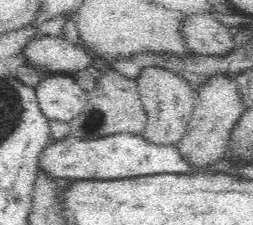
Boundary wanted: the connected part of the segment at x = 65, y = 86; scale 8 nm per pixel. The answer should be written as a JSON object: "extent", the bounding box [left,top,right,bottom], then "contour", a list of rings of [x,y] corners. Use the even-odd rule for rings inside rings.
{"extent":[35,74,88,122],"contour":[[[52,74],[35,89],[41,112],[50,121],[71,122],[83,113],[88,103],[88,93],[69,74]]]}

